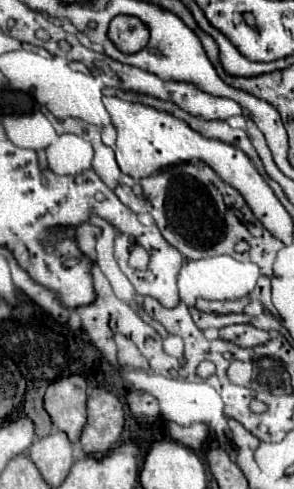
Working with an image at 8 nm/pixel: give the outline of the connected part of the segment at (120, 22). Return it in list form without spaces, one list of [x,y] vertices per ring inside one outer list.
[[[117,16],[109,26],[109,38],[121,52],[139,52],[149,42],[149,28],[135,16]]]

